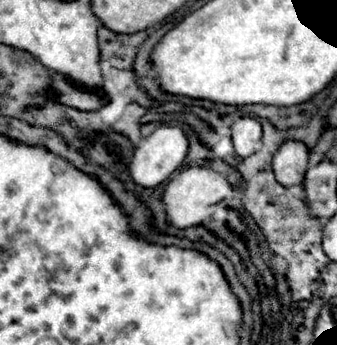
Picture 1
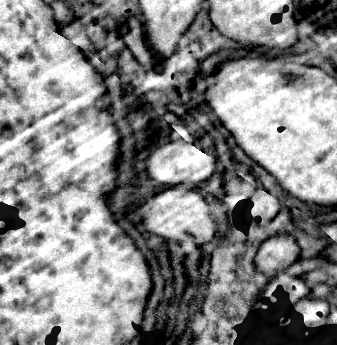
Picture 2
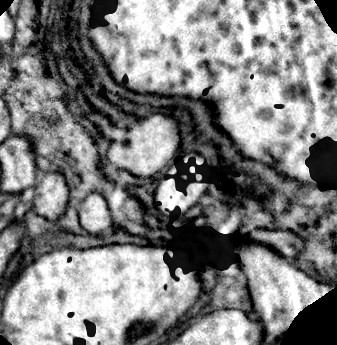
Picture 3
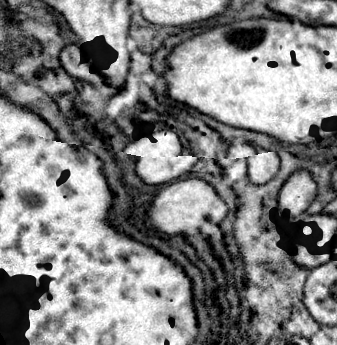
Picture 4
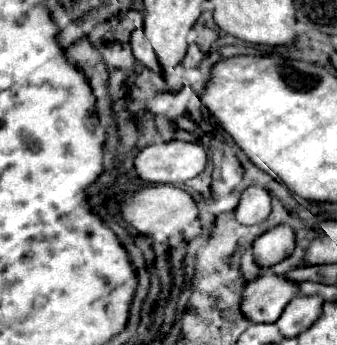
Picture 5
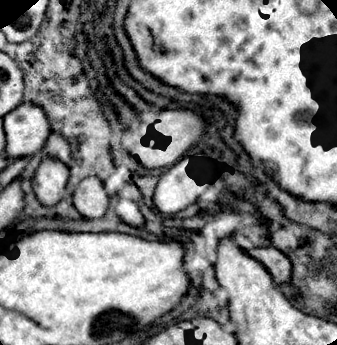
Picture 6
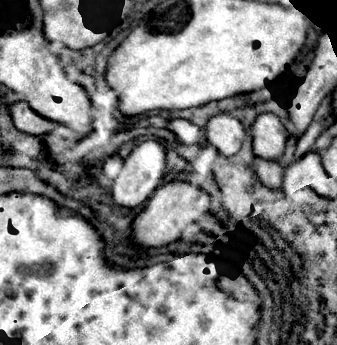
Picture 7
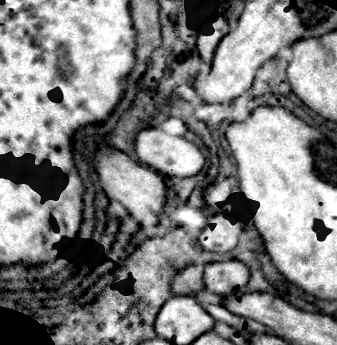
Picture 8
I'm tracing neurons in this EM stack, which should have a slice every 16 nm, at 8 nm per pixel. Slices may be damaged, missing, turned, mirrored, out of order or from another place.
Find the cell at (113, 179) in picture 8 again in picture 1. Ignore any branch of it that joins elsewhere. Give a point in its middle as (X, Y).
(190, 200)

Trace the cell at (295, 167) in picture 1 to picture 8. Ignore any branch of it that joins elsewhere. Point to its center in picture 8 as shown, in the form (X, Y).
(226, 278)

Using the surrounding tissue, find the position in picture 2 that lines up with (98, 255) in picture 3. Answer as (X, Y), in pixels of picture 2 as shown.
(266, 159)

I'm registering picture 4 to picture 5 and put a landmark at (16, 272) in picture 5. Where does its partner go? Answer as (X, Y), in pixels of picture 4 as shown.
(73, 323)

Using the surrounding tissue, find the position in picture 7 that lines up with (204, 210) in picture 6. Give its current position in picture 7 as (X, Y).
(113, 152)

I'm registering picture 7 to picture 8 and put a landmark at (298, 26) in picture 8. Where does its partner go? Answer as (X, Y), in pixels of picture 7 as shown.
(29, 32)

